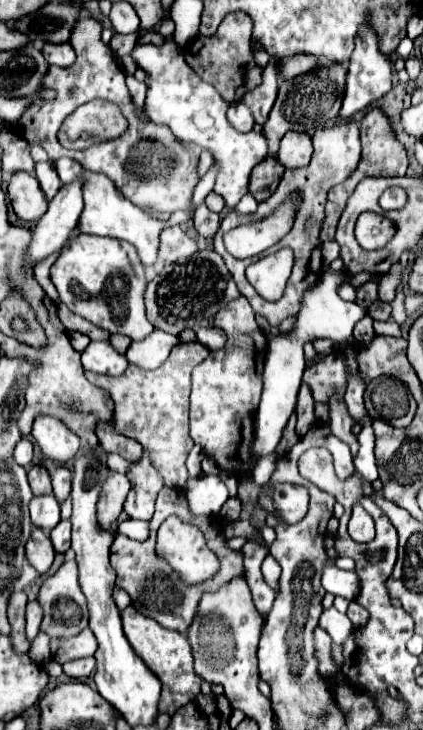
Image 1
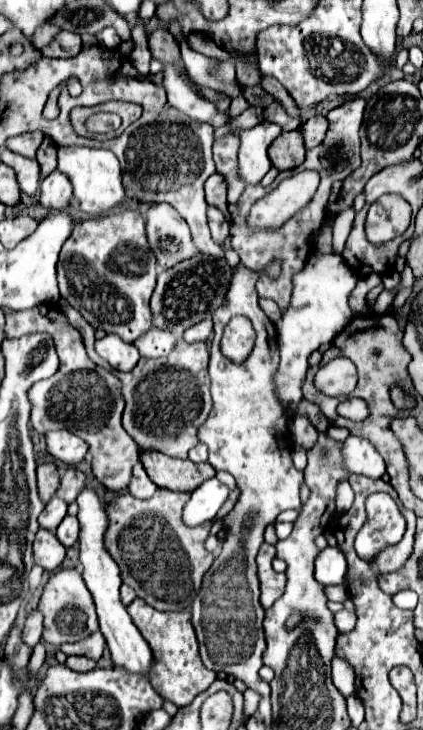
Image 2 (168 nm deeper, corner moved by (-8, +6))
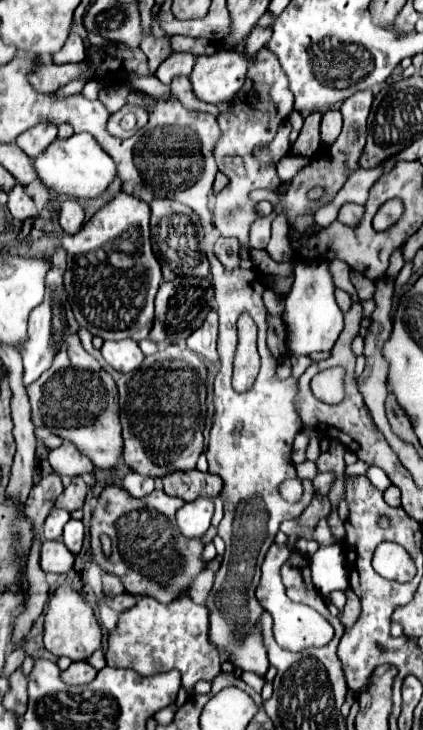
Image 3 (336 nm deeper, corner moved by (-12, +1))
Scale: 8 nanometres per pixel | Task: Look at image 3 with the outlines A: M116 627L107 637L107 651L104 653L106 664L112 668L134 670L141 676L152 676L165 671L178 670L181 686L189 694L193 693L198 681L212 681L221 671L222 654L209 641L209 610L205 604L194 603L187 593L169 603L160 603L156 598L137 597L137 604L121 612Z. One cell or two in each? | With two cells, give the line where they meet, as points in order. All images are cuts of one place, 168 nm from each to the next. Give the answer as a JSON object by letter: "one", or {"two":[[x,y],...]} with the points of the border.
{"A":"one"}

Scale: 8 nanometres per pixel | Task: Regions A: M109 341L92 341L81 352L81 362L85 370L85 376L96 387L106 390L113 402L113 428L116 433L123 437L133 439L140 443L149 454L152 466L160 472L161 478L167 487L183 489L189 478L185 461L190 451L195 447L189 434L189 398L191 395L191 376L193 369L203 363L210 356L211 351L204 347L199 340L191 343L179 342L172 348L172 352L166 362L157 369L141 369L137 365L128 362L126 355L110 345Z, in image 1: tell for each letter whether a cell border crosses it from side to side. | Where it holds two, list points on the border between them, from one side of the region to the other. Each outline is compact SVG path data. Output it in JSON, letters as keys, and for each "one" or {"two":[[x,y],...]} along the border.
{"A":{"two":[[131,364],[122,374],[110,375],[93,371],[85,372]]}}

